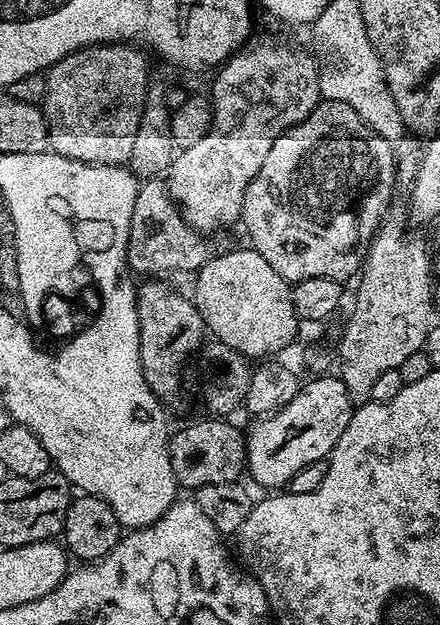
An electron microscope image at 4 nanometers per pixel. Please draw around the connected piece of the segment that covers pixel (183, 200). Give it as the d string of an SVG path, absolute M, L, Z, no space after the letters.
M258 43L232 55L217 68L214 84L210 87L210 128L200 141L183 146L173 156L164 182L171 199L178 205L184 221L191 229L210 237L213 231L237 224L242 218L244 193L248 185L260 173L272 145L288 129L292 129L320 102L318 80L320 67L306 51L285 47L282 43Z

